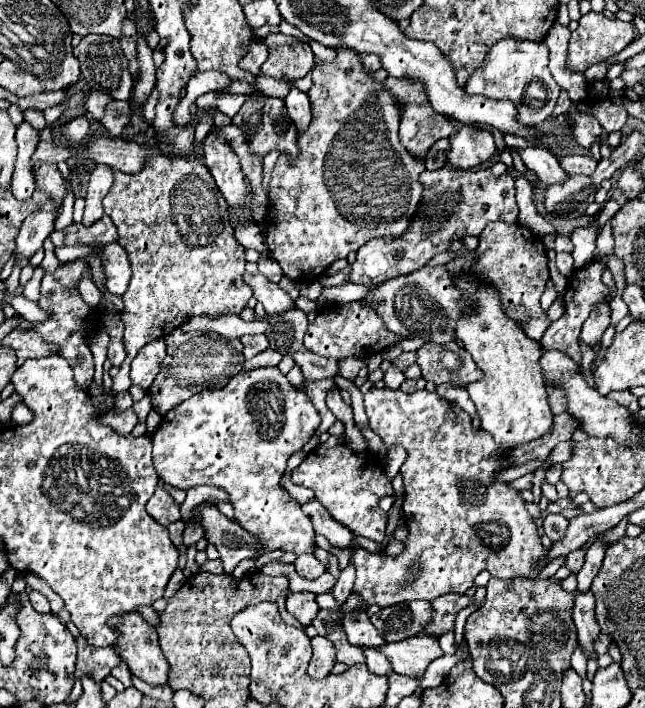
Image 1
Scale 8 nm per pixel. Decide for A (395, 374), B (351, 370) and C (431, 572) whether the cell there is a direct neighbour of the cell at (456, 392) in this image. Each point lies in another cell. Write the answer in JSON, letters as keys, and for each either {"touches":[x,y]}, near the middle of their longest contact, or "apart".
{"A":"apart","B":"apart","C":{"touches":[452,403]}}

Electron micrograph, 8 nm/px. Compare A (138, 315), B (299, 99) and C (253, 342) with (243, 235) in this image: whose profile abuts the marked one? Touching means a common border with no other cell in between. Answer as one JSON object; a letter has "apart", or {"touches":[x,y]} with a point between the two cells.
{"A":{"touches":[237,240]},"B":"apart","C":"apart"}

